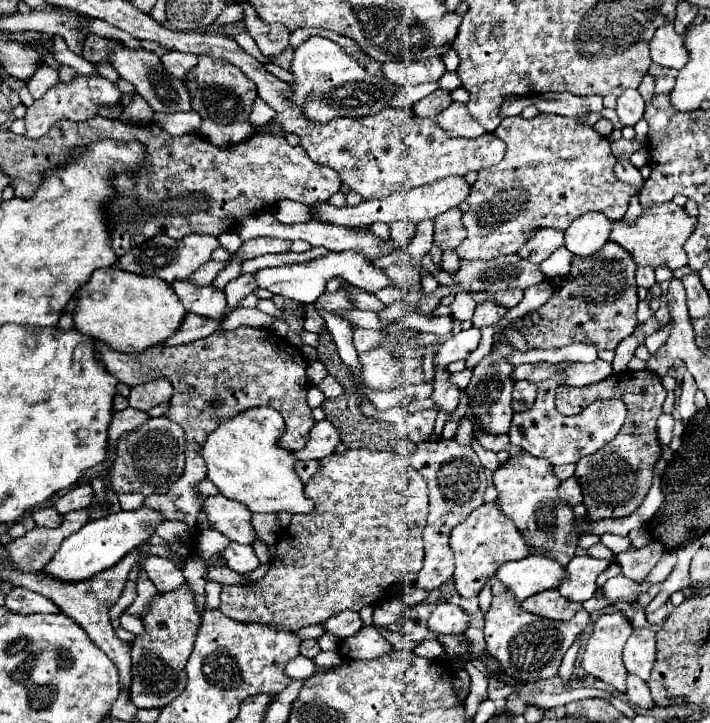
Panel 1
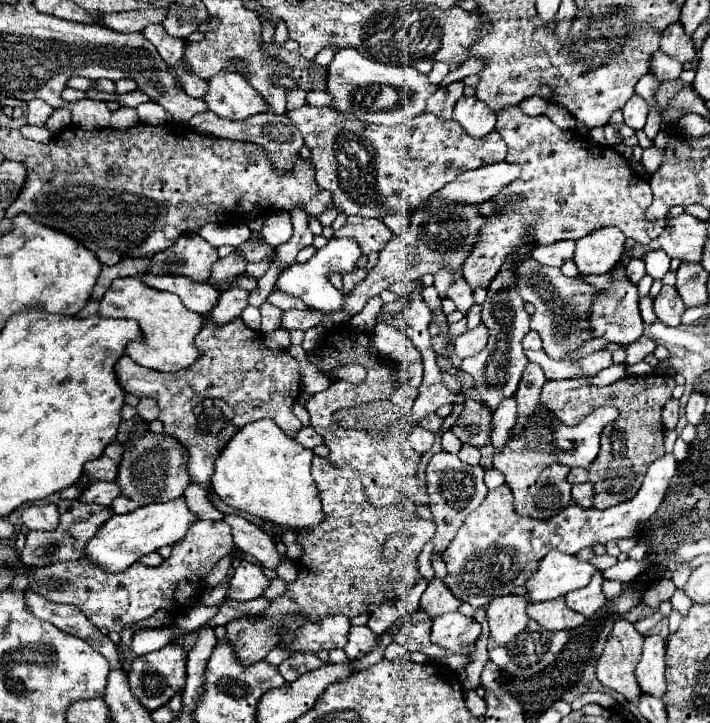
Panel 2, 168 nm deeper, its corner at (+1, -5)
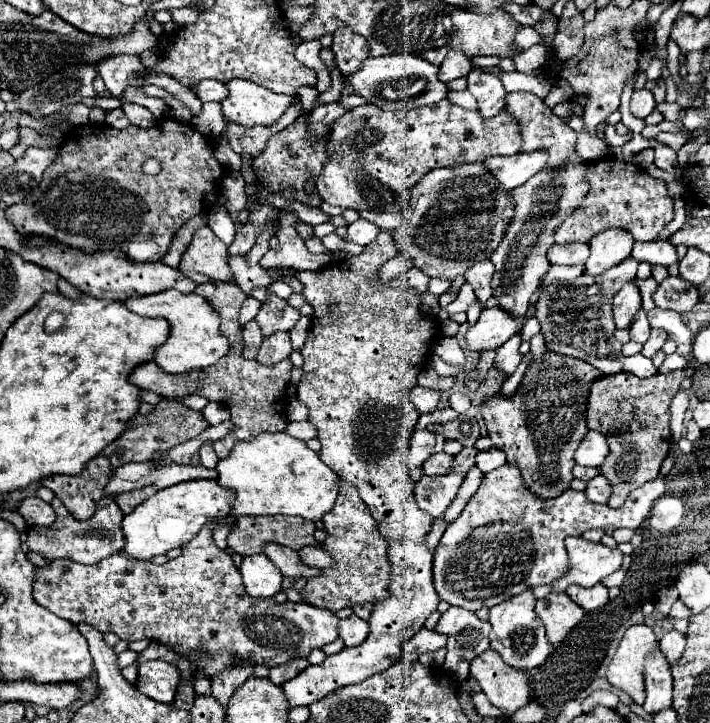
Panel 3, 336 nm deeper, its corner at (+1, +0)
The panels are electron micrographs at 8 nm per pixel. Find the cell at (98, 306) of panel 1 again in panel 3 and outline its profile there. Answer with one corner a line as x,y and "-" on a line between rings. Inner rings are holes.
168,289
154,295
144,297
132,297
126,299
124,305
140,313
144,317
164,317
170,323
170,337
168,341
156,351
154,361
166,371
166,373
186,373
192,369
204,369
220,361
228,353
228,339
220,333
220,315
212,309
212,305
196,295
196,293
180,293
176,289

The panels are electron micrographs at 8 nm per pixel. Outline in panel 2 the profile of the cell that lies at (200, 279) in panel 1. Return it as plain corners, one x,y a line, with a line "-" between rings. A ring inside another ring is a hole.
232,252
230,256
220,258
220,260
212,266
212,274
210,274
208,282
224,284
224,282
230,282
232,278
236,278
238,274
242,274
244,270
246,270
244,260
240,260
240,254
238,254
238,252

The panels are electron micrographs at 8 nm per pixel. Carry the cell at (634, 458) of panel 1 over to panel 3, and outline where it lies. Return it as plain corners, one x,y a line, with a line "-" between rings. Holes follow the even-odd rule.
686,371
656,373
640,379
632,373
616,373
596,379
588,397
588,427
606,435
610,453
600,473
612,483
610,507
624,505
630,491
658,477
660,465
670,449
670,401
680,391

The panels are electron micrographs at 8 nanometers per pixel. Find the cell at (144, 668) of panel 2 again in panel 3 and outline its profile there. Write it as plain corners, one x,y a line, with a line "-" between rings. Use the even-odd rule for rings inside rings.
146,661
138,667
136,689
160,703
172,703
176,687
180,683
180,671
166,661

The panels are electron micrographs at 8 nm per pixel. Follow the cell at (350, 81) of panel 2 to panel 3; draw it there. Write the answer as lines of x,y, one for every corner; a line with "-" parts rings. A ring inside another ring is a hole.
394,53
384,57
370,57
362,63
360,71
356,75
348,77
348,83
356,89
358,95
372,101
372,105
378,105
380,109
416,109
422,105
434,105
442,101
448,93
448,87
438,79
438,65
428,63
422,57
416,57
412,53

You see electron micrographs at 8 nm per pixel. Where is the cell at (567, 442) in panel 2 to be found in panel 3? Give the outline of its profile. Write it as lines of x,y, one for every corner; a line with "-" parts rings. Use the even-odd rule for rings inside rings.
588,431
588,435
582,439
580,447
576,449
576,463
588,465
588,467
600,467
608,455
608,441
600,431

